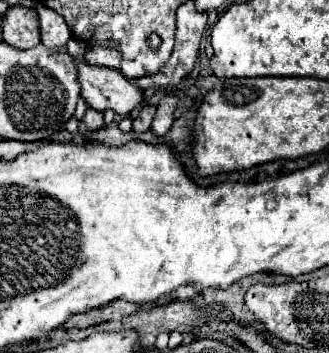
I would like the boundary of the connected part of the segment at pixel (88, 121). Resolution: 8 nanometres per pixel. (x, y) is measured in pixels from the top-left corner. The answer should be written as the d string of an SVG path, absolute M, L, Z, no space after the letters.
M88 108L84 118L78 122L78 130L84 134L88 130L96 130L96 128L102 128L104 126L104 118L102 118L102 112L94 110L94 108Z

